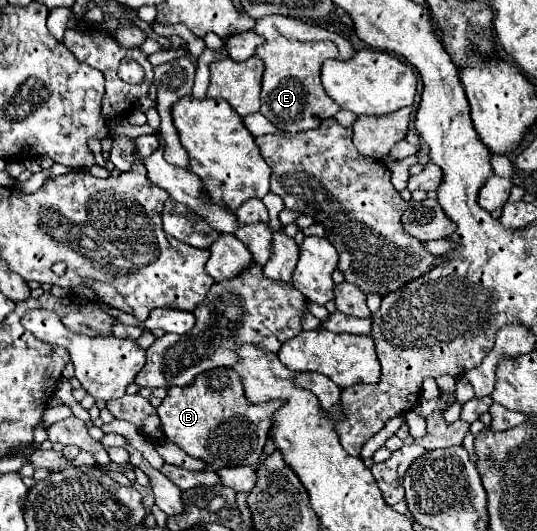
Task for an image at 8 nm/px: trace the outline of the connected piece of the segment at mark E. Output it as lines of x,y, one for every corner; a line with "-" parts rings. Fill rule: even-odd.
264,16
264,20
256,20
254,30
266,38
266,42
256,48
256,56
264,62
260,114
284,132
306,132
322,120
334,118
340,108
336,108
336,104
324,96
324,88
320,88
320,64
328,58
350,58
354,54
352,44
338,34
288,16

